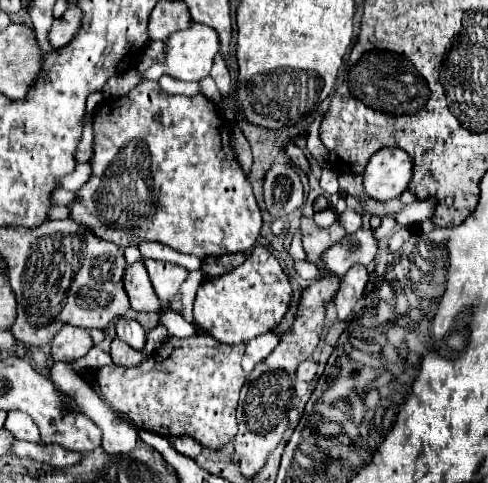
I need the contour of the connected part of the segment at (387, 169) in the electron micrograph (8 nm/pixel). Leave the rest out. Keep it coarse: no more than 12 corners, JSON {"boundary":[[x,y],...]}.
{"boundary":[[397,147],[371,155],[363,185],[373,199],[397,199],[413,161]]}

